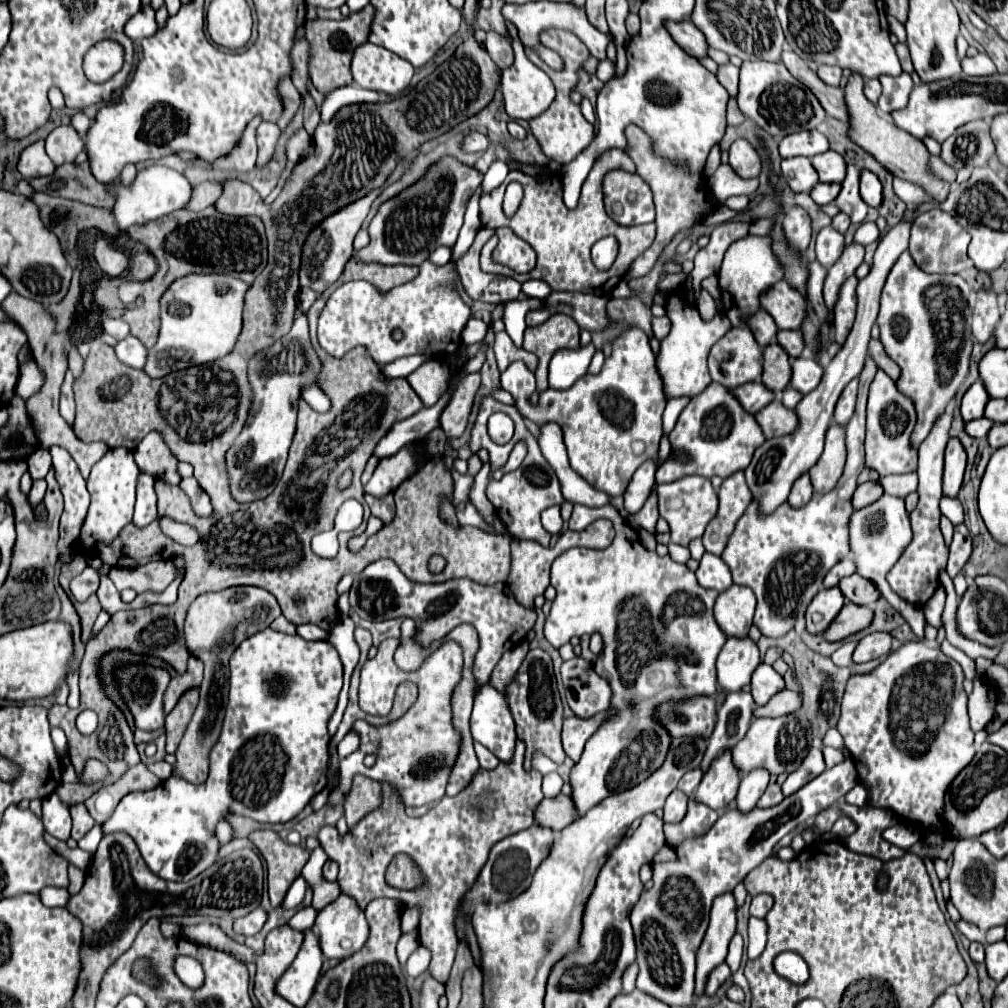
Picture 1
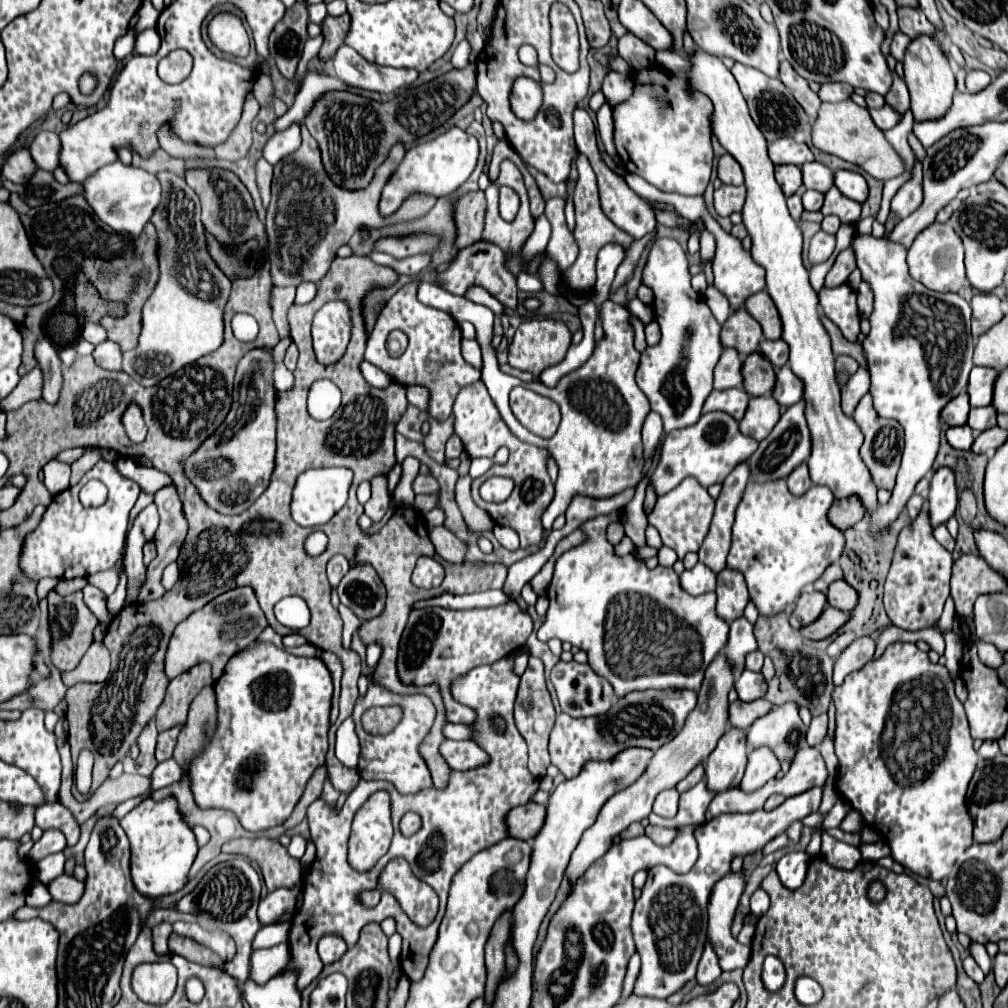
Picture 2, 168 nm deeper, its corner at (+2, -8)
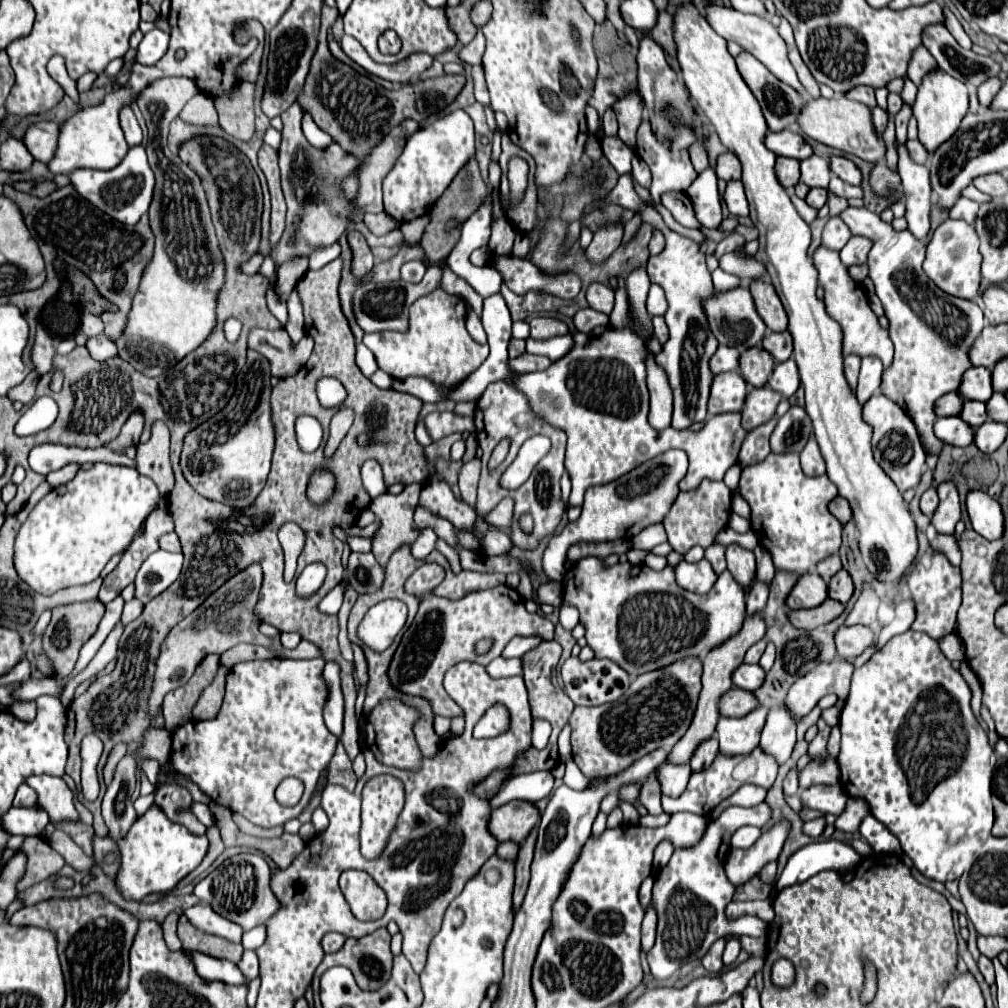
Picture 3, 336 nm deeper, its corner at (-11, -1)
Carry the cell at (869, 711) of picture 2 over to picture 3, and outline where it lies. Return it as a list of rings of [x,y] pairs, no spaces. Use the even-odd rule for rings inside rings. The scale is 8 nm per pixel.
[[[913,629],[893,637],[885,647],[881,647],[865,665],[857,667],[853,671],[853,679],[851,679],[851,691],[847,695],[845,707],[841,711],[841,753],[839,753],[839,767],[841,767],[841,787],[849,797],[861,797],[869,803],[871,807],[871,815],[875,819],[879,819],[883,825],[887,825],[887,829],[899,839],[901,849],[909,855],[909,859],[913,861],[913,865],[929,879],[935,881],[953,881],[959,879],[965,871],[969,871],[969,867],[973,865],[975,853],[977,849],[985,843],[985,839],[991,835],[991,827],[994,824],[994,809],[991,805],[991,775],[994,773],[993,765],[993,749],[989,745],[987,733],[981,727],[979,719],[975,717],[975,713],[971,711],[971,691],[965,683],[965,679],[961,677],[961,673],[957,669],[951,667],[951,661],[941,653],[939,645],[935,639],[929,639],[929,635],[921,635],[915,633]]]

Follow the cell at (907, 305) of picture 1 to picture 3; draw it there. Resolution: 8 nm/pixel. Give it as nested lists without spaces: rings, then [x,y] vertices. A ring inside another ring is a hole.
[[[847,207],[841,213],[841,219],[853,235],[873,239],[867,263],[869,277],[883,303],[885,317],[889,319],[889,337],[895,345],[895,359],[883,371],[881,393],[893,399],[913,419],[925,453],[939,455],[943,443],[933,435],[933,423],[937,421],[933,403],[941,395],[957,391],[961,375],[971,367],[969,347],[973,347],[977,335],[985,327],[983,311],[975,301],[945,295],[945,291],[935,287],[921,267],[925,259],[923,239],[913,237],[907,229],[895,231],[877,213],[871,213],[865,207]]]

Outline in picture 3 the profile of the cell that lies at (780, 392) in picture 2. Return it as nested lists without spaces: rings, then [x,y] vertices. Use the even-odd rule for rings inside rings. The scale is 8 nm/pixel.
[[[793,359],[779,363],[767,385],[771,389],[775,389],[777,393],[781,393],[785,399],[791,399],[797,393],[797,389],[801,387],[801,377],[799,377],[799,371],[797,371],[797,363]]]

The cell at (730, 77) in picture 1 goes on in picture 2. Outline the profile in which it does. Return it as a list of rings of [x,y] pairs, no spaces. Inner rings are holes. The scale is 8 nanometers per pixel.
[[[694,50],[690,56],[690,70],[686,72],[688,88],[700,92],[712,100],[714,112],[710,118],[712,136],[720,146],[736,158],[744,172],[746,202],[742,208],[742,224],[752,238],[752,258],[766,270],[766,290],[778,308],[782,320],[782,340],[790,348],[790,370],[804,382],[806,422],[812,436],[812,454],[808,458],[810,478],[814,484],[828,486],[836,498],[848,498],[862,494],[864,508],[870,516],[878,502],[878,488],[862,462],[858,450],[864,442],[864,434],[854,418],[846,416],[840,408],[840,386],[834,374],[834,354],[830,348],[830,336],[820,320],[818,296],[810,286],[808,270],[802,264],[802,232],[792,220],[786,208],[786,198],[774,180],[774,164],[766,152],[766,140],[748,114],[746,100],[738,90],[738,82],[732,72],[722,64],[718,56],[704,50]]]

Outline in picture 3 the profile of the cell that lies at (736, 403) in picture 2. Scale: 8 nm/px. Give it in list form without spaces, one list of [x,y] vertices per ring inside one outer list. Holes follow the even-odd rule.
[[[737,371],[715,375],[711,397],[709,397],[709,415],[719,415],[727,411],[741,411],[745,405],[745,395],[749,387],[745,379]]]

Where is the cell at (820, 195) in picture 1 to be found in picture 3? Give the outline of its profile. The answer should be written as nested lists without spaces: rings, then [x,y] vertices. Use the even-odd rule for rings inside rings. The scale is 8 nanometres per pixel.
[[[815,187],[815,189],[811,189],[809,195],[805,197],[805,201],[807,201],[811,207],[821,209],[821,207],[827,203],[827,189],[823,189],[823,187]]]

